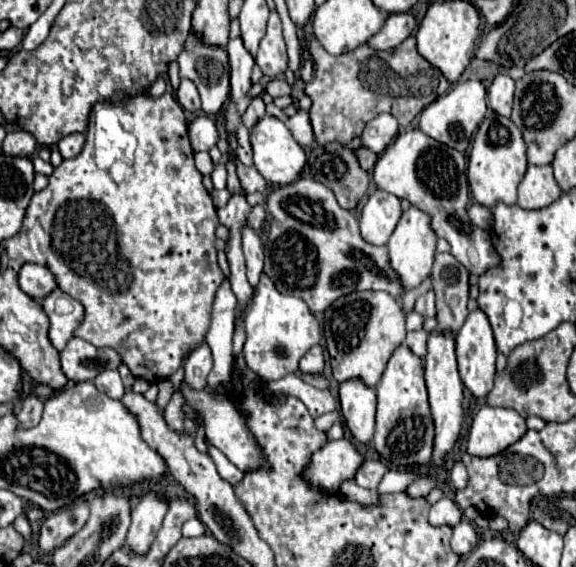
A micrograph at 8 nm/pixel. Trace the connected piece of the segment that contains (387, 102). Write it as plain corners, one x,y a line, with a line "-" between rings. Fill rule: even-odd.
409,36
393,52
373,50
369,44
363,44
353,52
331,56
317,40
309,42
309,52
315,64
315,74
313,80
305,86
305,92
313,100
309,114
315,140
321,146
329,142
347,146
363,132
365,124
381,112
389,112
397,116
401,126
409,126
425,106
449,90
445,76
417,52
415,36
-
385,74
397,74
397,82
389,86
387,80
385,86

